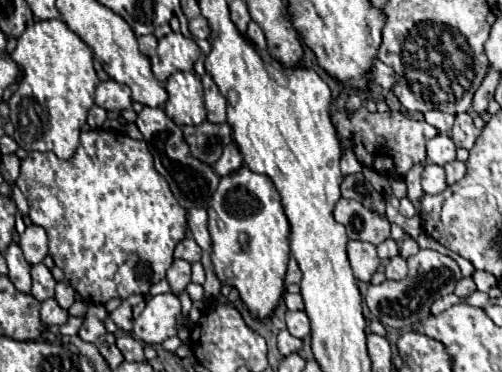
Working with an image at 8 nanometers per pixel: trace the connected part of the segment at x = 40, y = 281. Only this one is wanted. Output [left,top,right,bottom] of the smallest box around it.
[30,264,56,302]

